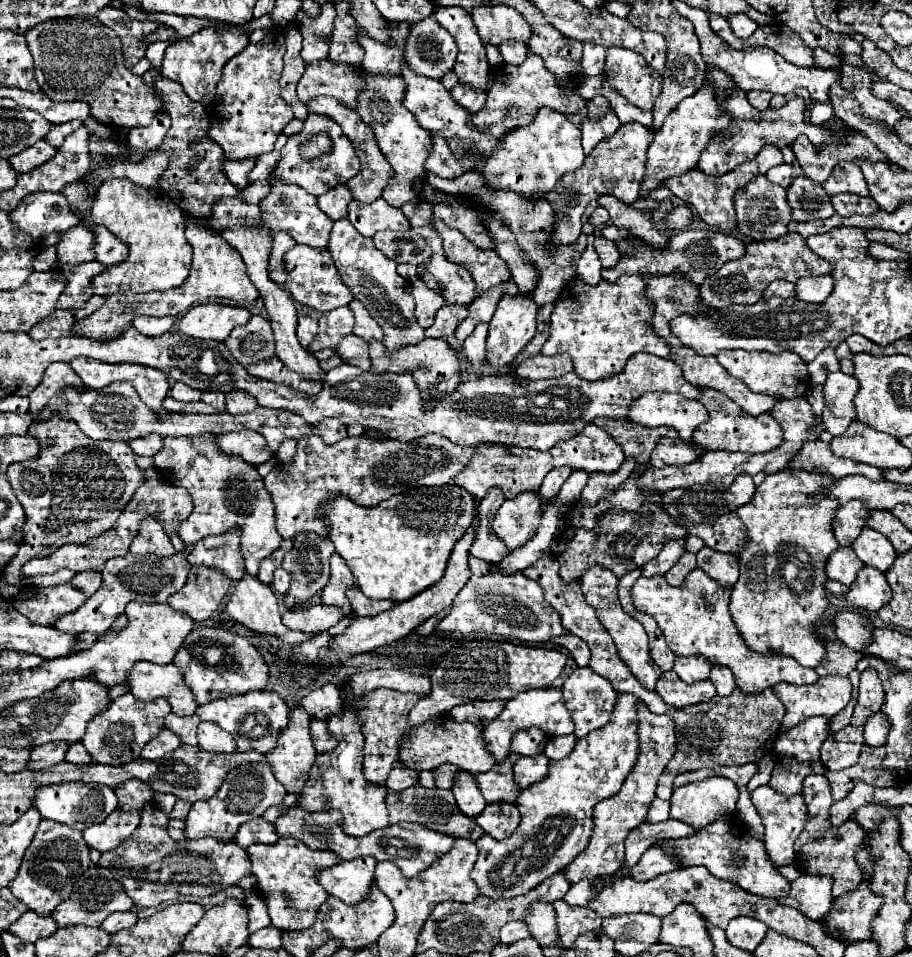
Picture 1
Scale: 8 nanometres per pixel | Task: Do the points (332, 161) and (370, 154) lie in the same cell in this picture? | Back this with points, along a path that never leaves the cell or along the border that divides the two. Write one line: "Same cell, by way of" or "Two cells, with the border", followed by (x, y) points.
Two cells, with the border (310, 113), (324, 114), (335, 120), (343, 129), (345, 136), (353, 143), (355, 152), (360, 160), (360, 168), (359, 173), (353, 176), (347, 183)

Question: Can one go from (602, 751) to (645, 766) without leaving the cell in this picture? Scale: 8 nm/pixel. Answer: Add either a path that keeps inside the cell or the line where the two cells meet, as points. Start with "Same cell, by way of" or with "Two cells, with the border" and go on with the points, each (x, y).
Two cells, with the border (595, 807), (601, 800), (610, 798), (619, 792), (625, 778), (627, 778), (635, 765), (636, 757), (639, 755), (636, 705)

